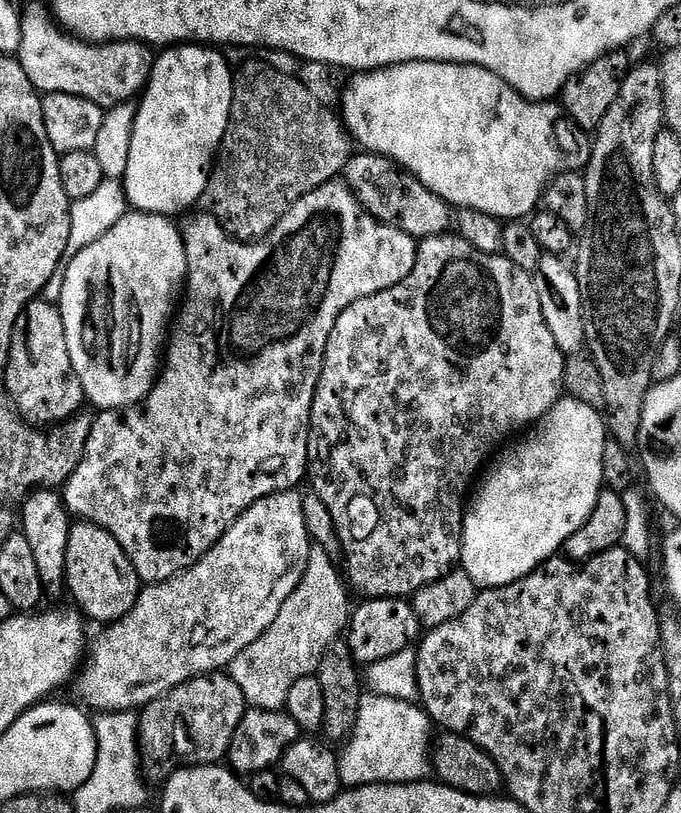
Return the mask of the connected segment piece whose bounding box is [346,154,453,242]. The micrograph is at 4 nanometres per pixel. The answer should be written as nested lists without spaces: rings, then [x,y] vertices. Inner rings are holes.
[[[375,154],[349,155],[346,169],[348,189],[356,195],[356,201],[374,219],[391,228],[402,230],[413,240],[419,242],[426,238],[445,235],[452,224],[453,209],[438,194],[417,180],[410,172],[405,172],[400,165],[385,156]]]

